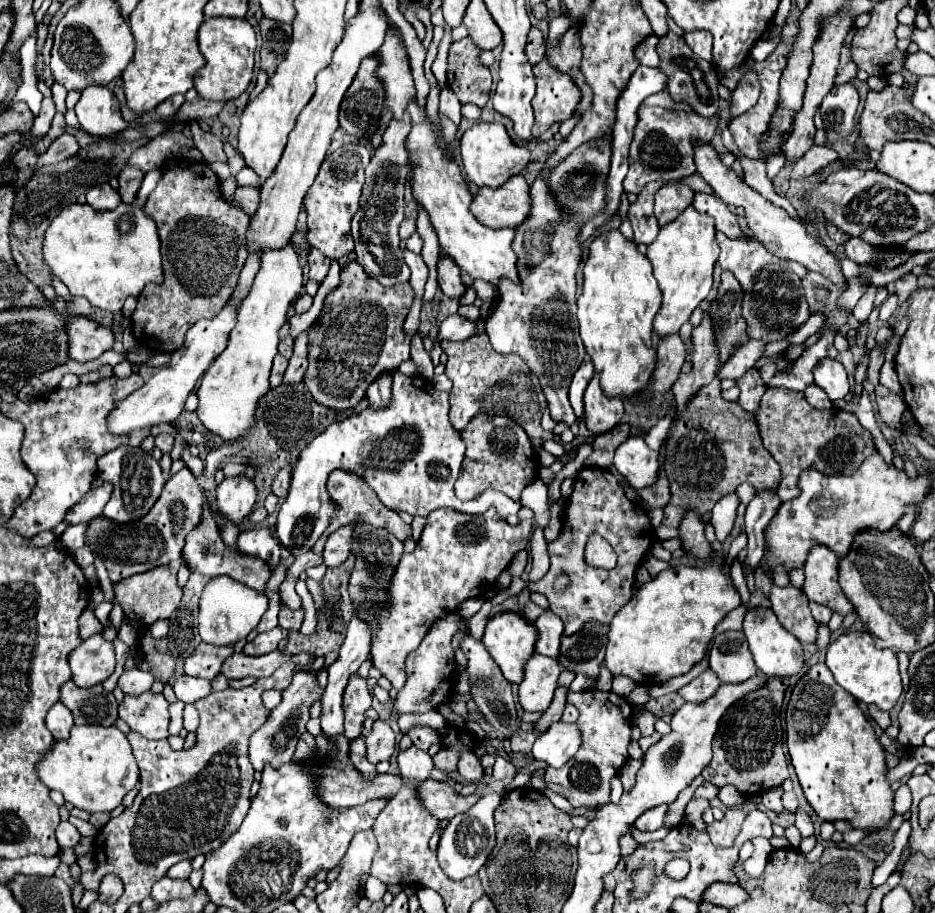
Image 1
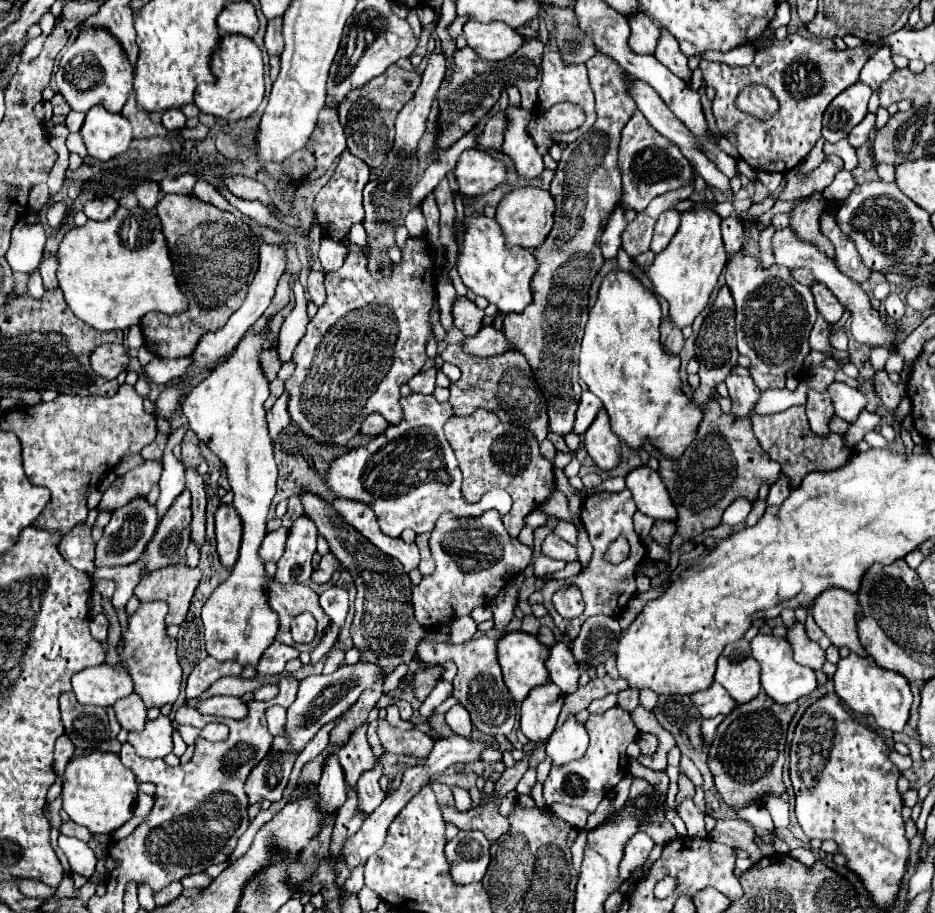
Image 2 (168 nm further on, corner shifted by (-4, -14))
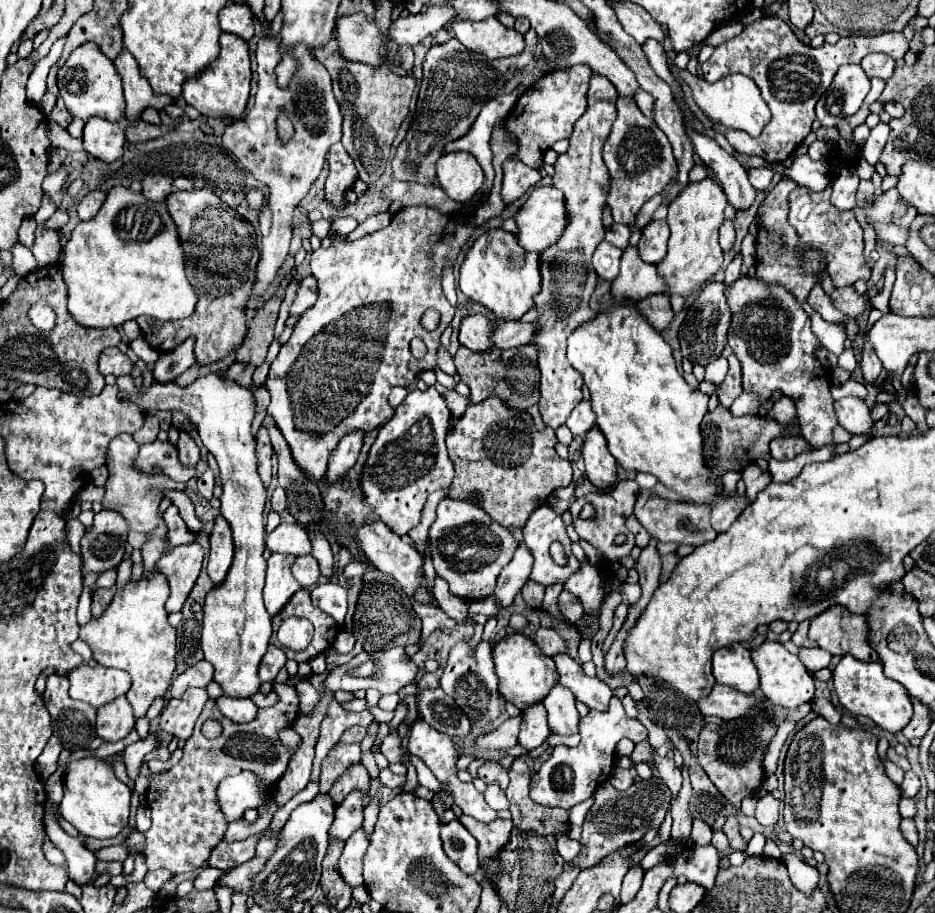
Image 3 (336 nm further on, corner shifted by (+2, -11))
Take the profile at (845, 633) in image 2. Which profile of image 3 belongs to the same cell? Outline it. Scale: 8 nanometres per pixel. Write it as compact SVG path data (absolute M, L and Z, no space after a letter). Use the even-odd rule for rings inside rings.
M836 605L812 619L808 637L832 655L844 657L850 653L860 661L878 661L878 653L868 645L868 631L864 615L848 617L848 611Z

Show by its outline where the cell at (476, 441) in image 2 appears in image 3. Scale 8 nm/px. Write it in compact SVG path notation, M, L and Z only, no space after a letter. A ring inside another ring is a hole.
M488 397L476 405L468 405L466 413L456 423L456 429L446 437L448 455L454 463L454 479L452 479L452 489L448 497L458 501L468 501L472 495L478 495L478 501L480 501L478 505L494 521L504 525L520 543L522 527L528 521L530 513L538 509L542 503L546 503L556 489L568 487L572 481L572 465L556 455L554 451L556 443L558 439L550 427L544 427L542 431L538 431L528 411L512 409L498 397Z

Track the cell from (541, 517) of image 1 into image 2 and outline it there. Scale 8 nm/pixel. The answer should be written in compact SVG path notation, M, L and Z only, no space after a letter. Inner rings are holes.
M550 532L550 534L544 538L544 542L542 542L542 552L544 552L546 556L550 556L550 558L566 560L566 562L578 558L578 556L576 556L576 548L570 546L570 544L566 544L566 542L564 542L562 538L558 538L554 532Z

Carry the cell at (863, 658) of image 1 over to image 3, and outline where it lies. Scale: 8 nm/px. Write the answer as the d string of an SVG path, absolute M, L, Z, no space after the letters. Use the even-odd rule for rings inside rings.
M846 655L836 665L832 681L834 681L834 689L838 693L842 707L846 707L852 715L870 717L880 729L884 729L888 733L902 731L914 715L908 693L904 691L904 687L900 683L884 677L882 663L864 663L864 661L856 661L852 655Z

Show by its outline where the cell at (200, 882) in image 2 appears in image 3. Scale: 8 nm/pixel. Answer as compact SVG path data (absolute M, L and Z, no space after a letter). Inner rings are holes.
M206 867L206 869L194 879L194 887L196 887L196 889L212 889L212 887L220 881L222 875L226 875L226 871L216 869L216 867Z

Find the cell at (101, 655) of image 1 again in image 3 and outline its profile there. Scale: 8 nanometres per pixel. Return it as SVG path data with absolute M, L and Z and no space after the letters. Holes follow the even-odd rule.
M82 665L68 675L70 679L70 697L100 707L114 701L130 689L128 673L112 667L88 667Z

